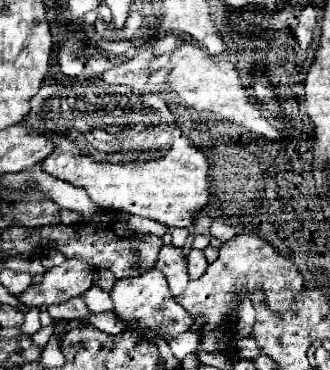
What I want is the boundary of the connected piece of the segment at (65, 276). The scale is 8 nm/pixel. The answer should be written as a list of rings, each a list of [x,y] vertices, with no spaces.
[[[67,259],[60,266],[45,272],[41,284],[29,286],[19,298],[29,306],[59,304],[69,298],[81,296],[91,288],[93,268],[83,260]]]

